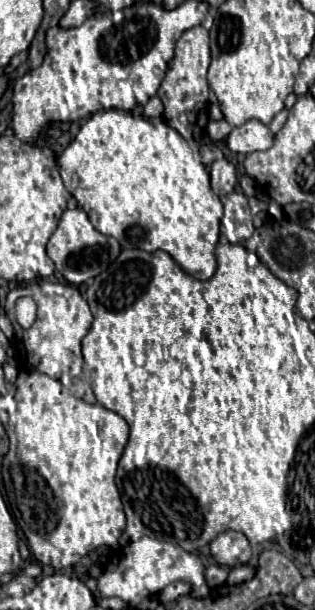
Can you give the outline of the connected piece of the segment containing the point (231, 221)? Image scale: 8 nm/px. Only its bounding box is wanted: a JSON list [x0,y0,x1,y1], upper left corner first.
[220,191,254,243]

